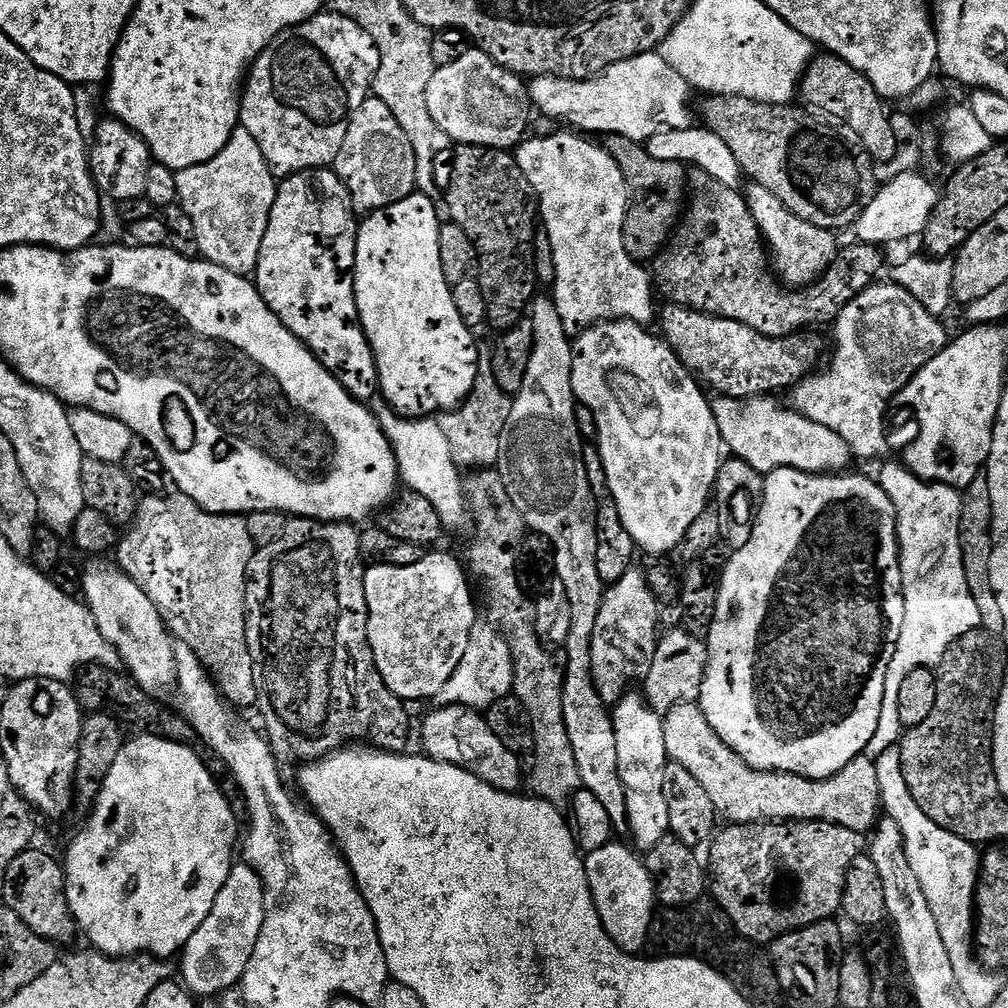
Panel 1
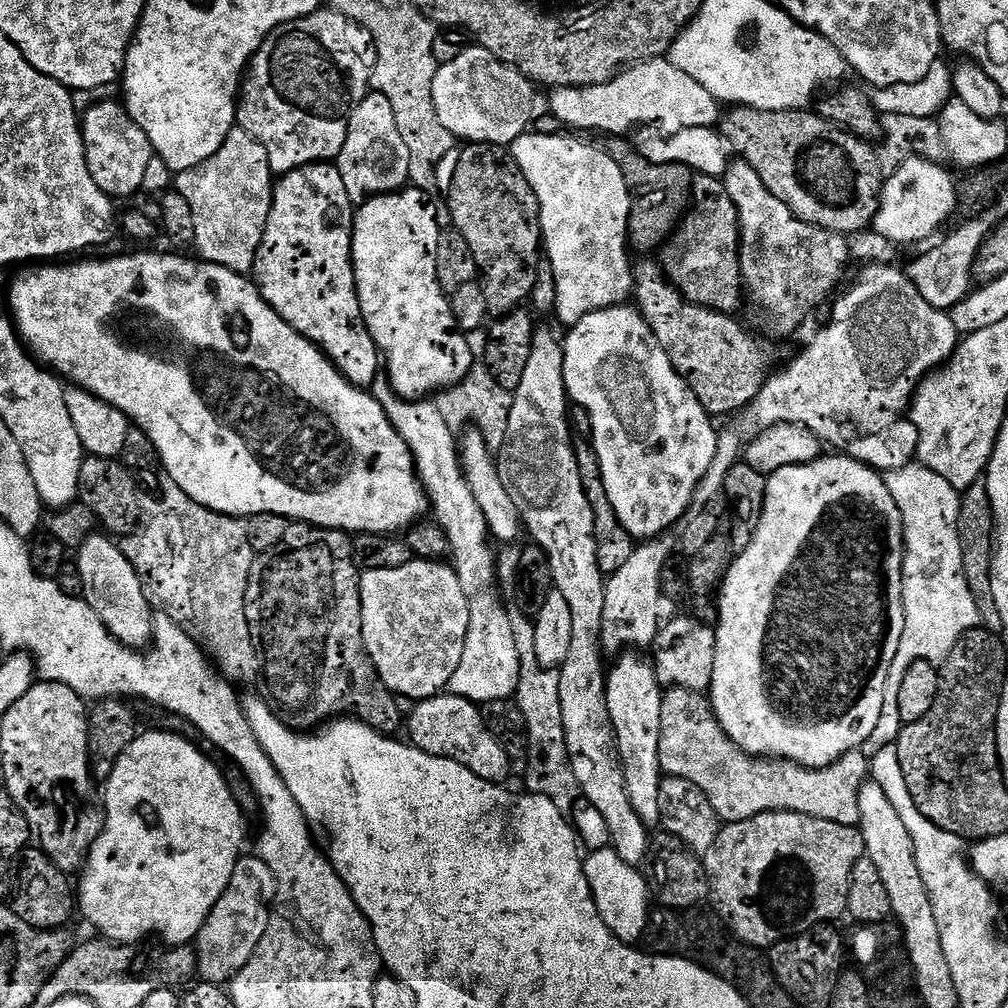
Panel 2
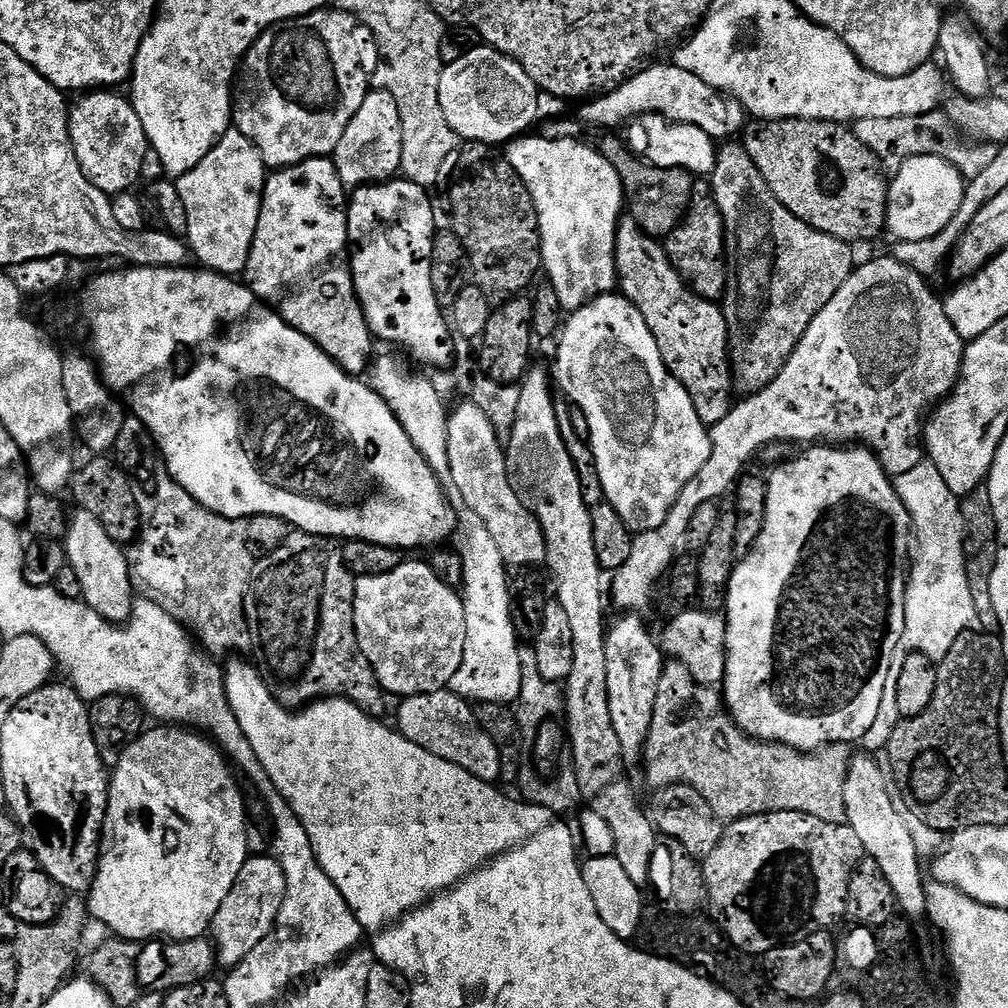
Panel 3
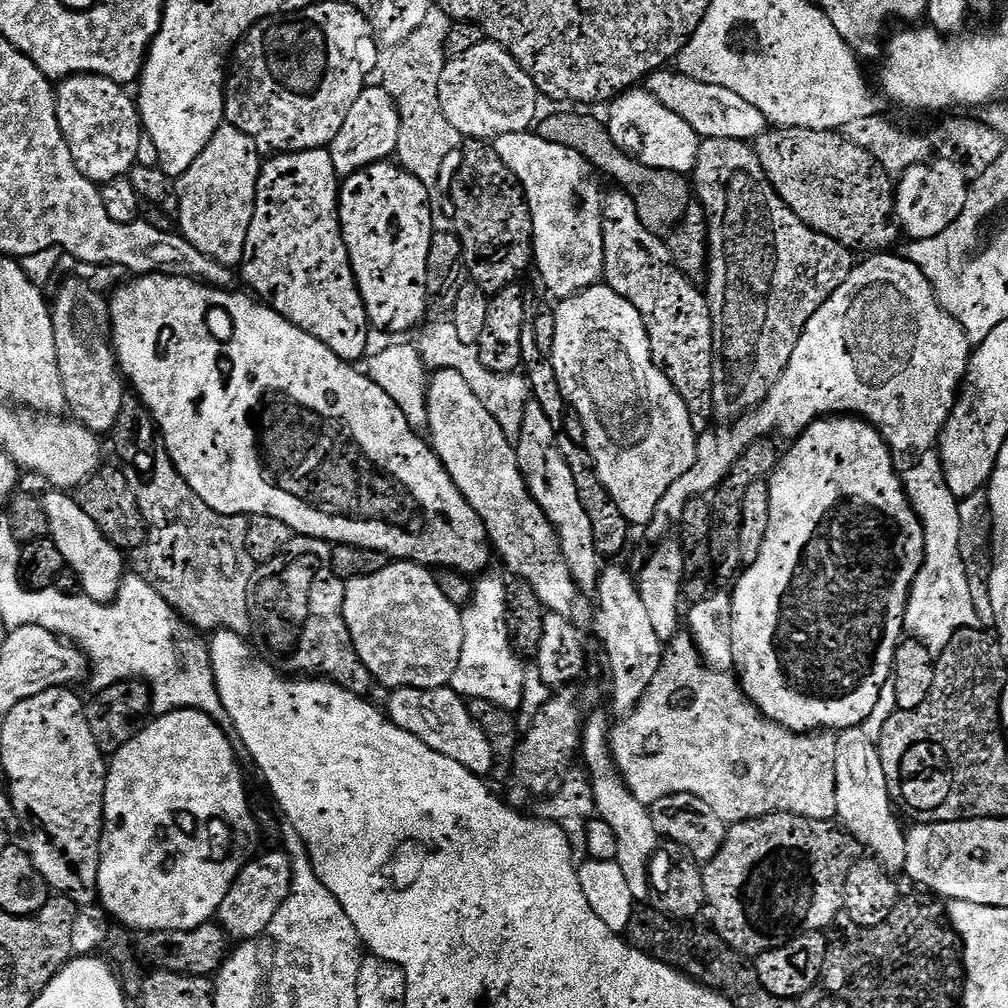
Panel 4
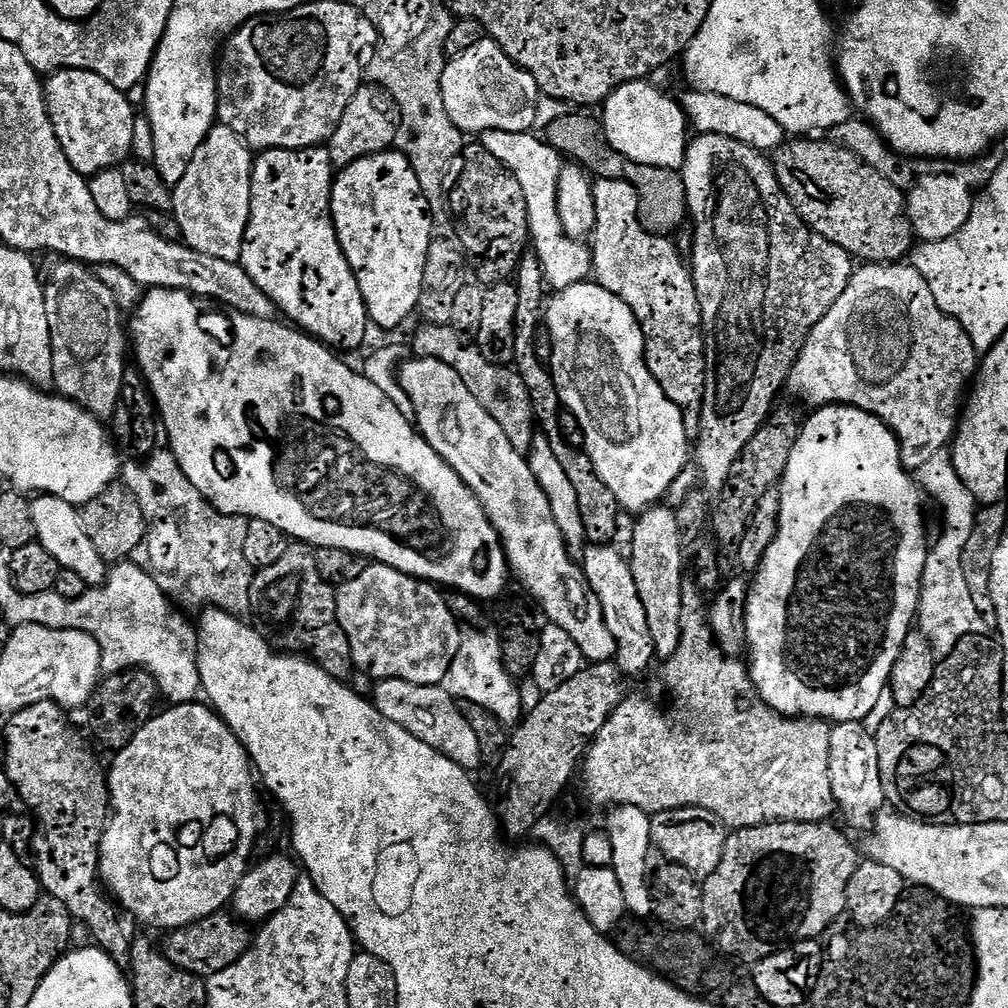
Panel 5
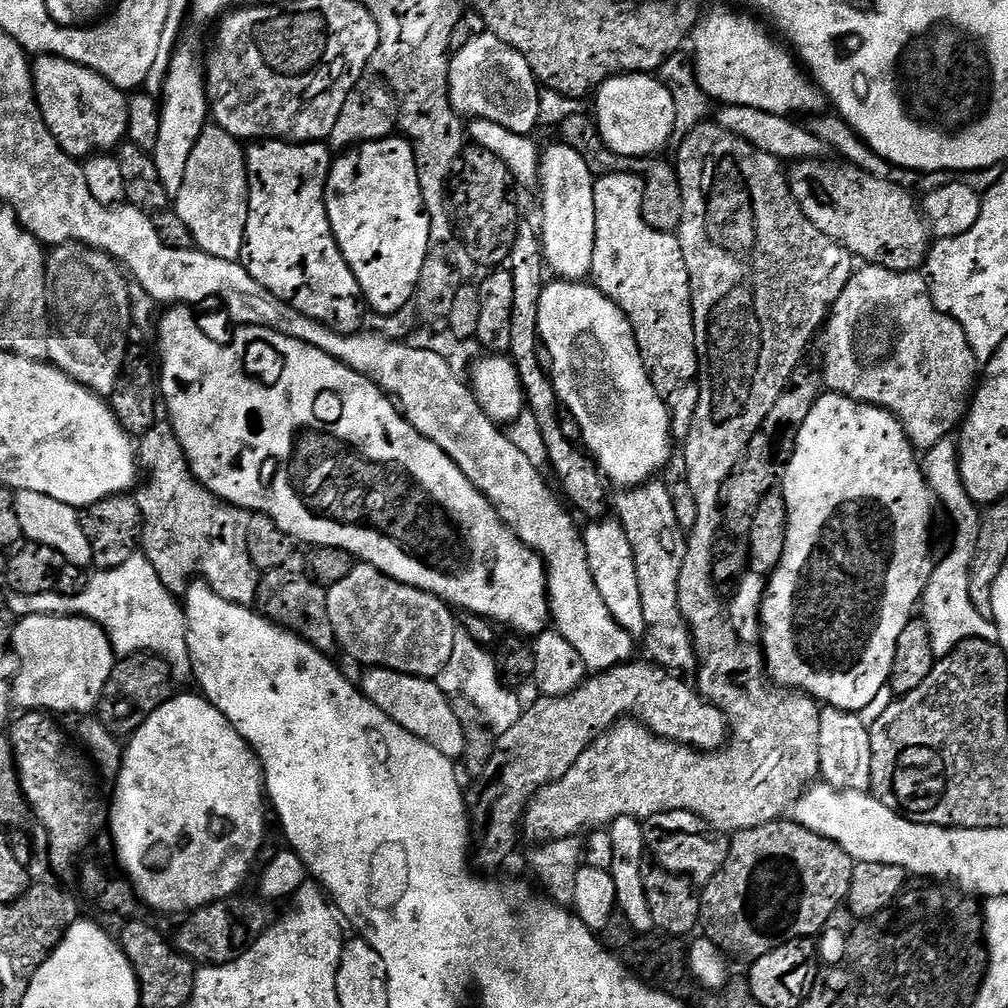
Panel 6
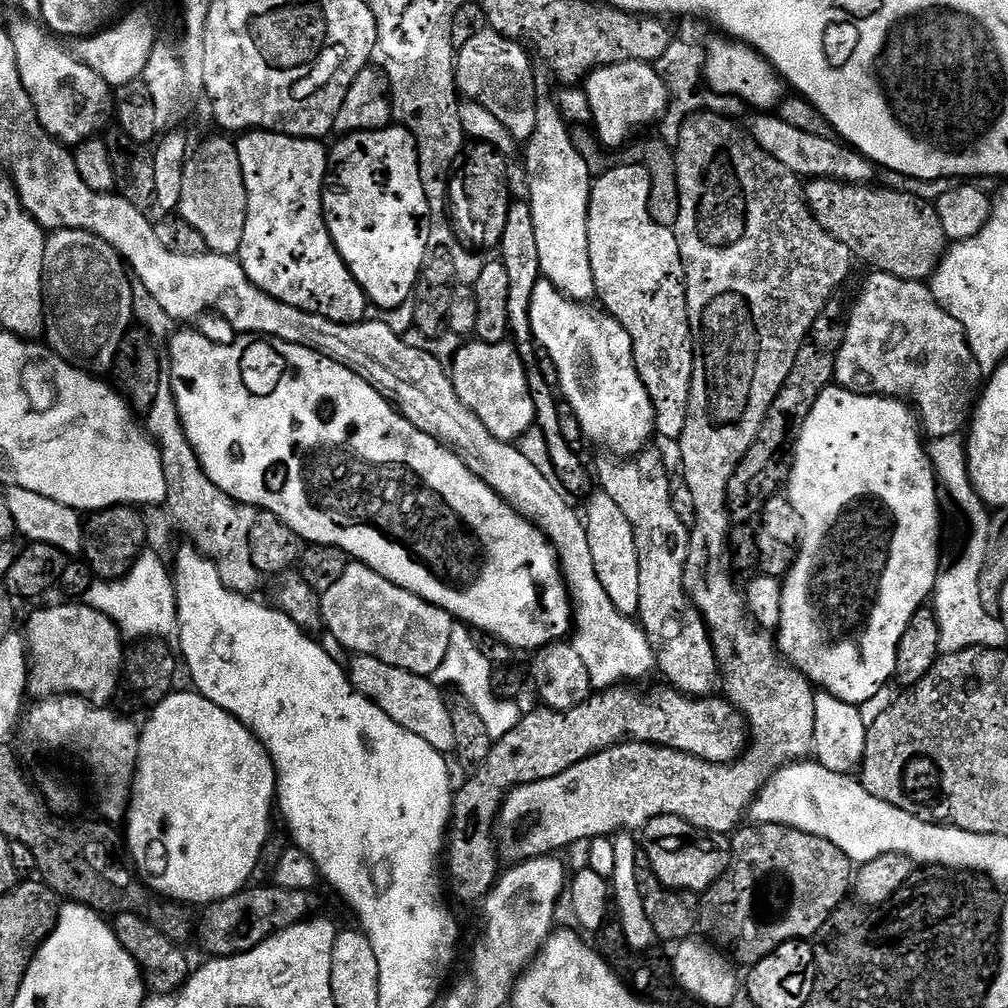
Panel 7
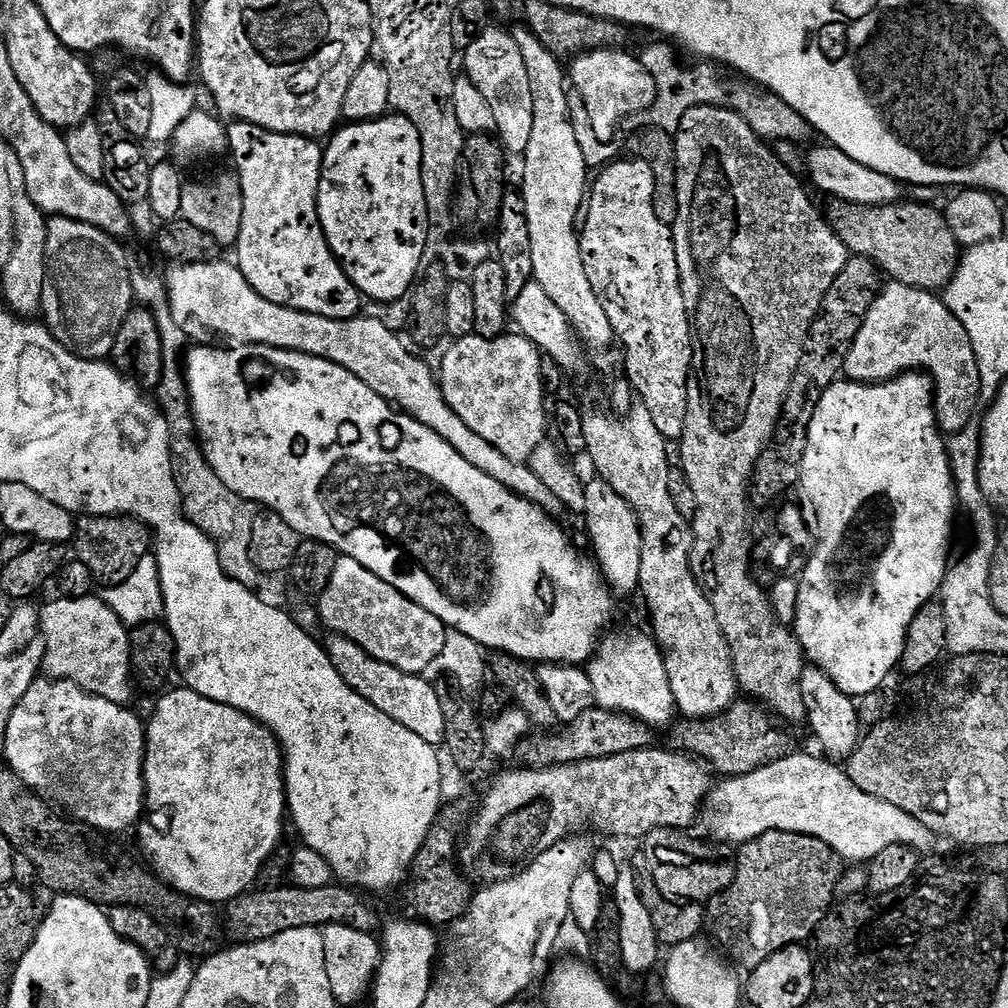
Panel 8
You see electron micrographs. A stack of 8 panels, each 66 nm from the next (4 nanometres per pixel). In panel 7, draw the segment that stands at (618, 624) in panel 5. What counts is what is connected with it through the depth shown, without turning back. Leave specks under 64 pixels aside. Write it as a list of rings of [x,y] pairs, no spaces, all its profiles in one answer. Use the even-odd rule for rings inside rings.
[[[602,490],[588,500],[588,516],[584,520],[586,534],[590,538],[590,555],[594,558],[594,570],[598,570],[598,582],[602,582],[602,590],[610,594],[610,602],[624,616],[635,617],[640,610],[638,594],[638,546],[634,542],[634,530],[630,526],[626,514],[622,514],[622,506],[610,498]]]

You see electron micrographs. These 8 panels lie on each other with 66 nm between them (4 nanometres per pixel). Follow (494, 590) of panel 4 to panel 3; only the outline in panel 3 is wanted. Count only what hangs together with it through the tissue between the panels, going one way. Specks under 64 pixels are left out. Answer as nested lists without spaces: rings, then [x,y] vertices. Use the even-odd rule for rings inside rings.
[[[459,509],[458,540],[459,536],[458,551],[464,567],[462,599],[466,610],[466,650],[450,691],[469,702],[512,706],[519,701],[522,690],[522,644],[510,610],[510,568],[504,563],[494,538],[490,538],[490,530],[486,530],[482,518],[478,518],[474,510]]]

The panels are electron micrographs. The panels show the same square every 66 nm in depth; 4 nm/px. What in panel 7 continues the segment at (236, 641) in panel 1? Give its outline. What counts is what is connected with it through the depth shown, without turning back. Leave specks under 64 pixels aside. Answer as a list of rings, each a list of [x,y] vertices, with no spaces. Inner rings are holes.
[[[165,378],[158,386],[158,394],[154,397],[154,406],[146,413],[146,428],[156,447],[160,449],[162,470],[166,474],[166,486],[168,487],[168,497],[162,505],[164,516],[160,516],[156,521],[151,521],[148,524],[148,544],[153,549],[164,550],[168,539],[172,536],[172,528],[177,528],[182,535],[189,536],[192,539],[189,541],[194,547],[215,564],[222,582],[230,591],[245,594],[255,593],[252,591],[259,586],[260,580],[262,581],[261,572],[254,566],[254,562],[250,558],[250,526],[254,526],[257,509],[230,498],[230,494],[226,494],[221,488],[214,486],[214,482],[210,482],[208,475],[200,468],[198,454],[194,450],[194,446],[190,446],[184,433],[184,427],[180,424],[178,402],[174,398],[171,379]]]

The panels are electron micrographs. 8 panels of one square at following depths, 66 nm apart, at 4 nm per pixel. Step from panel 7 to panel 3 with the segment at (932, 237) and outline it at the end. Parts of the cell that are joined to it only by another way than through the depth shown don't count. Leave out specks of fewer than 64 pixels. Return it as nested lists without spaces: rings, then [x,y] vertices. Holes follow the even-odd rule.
[[[762,120],[743,129],[742,143],[762,178],[766,178],[766,186],[770,186],[774,198],[814,230],[853,246],[885,231],[889,181],[878,157],[859,141],[851,127],[830,120]]]

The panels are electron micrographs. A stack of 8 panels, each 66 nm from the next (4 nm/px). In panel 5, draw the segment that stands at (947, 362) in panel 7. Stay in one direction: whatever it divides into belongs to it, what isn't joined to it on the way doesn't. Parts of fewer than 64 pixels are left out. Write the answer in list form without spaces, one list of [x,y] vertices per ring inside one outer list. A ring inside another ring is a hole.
[[[865,263],[853,271],[838,302],[812,328],[788,375],[786,388],[812,404],[813,409],[848,404],[874,414],[899,440],[905,468],[918,470],[938,450],[951,445],[962,415],[962,401],[977,372],[978,354],[966,330],[934,302],[926,278],[911,263]]]

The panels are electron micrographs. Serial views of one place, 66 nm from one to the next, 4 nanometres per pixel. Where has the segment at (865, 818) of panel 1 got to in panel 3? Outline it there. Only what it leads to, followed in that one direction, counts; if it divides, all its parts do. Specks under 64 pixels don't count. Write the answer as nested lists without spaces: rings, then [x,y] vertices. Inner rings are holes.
[[[672,658],[665,663],[658,682],[658,698],[654,698],[654,714],[650,722],[648,741],[644,743],[642,765],[644,764],[644,776],[652,783],[651,787],[653,789],[665,788],[671,784],[690,786],[694,790],[698,790],[698,794],[702,794],[702,798],[706,798],[706,802],[710,802],[714,814],[724,822],[741,820],[744,816],[757,816],[763,812],[801,812],[802,814],[810,814],[814,818],[822,818],[822,822],[843,824],[846,820],[844,791],[846,790],[846,778],[848,777],[848,761],[852,759],[853,755],[853,749],[846,744],[829,744],[827,748],[821,748],[814,752],[799,752],[796,748],[787,748],[785,744],[770,744],[767,740],[753,740],[728,715],[723,695],[715,687],[700,685],[694,680],[690,670],[684,664]]]

